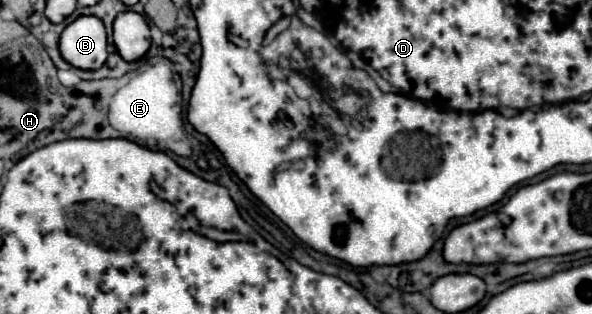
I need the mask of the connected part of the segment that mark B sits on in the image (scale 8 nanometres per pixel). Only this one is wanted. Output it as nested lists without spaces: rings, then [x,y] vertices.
[[[79,16],[61,34],[59,50],[65,62],[81,70],[97,70],[107,60],[107,34],[97,16]]]

